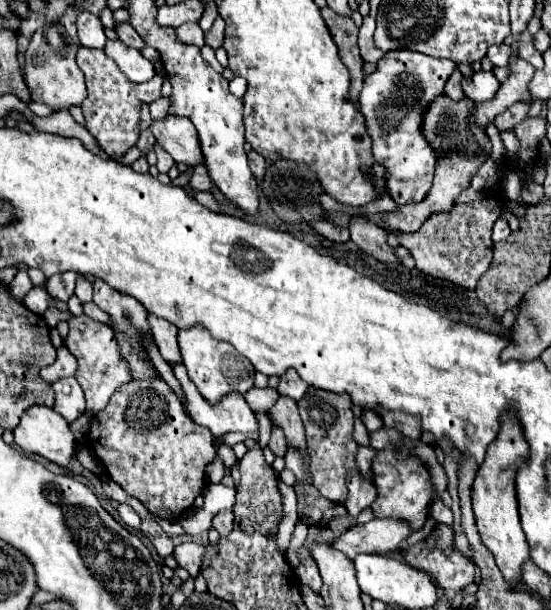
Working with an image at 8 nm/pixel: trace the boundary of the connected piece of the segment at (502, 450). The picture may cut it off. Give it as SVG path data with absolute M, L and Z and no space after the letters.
M508 411L506 415L502 415L502 429L498 433L498 439L488 447L486 459L482 467L478 467L472 485L472 507L480 539L494 555L496 565L502 571L504 579L512 585L518 585L522 581L522 565L526 559L530 559L530 547L520 527L516 489L514 489L514 475L518 467L524 463L526 455L528 455L528 443L524 439L520 421Z

